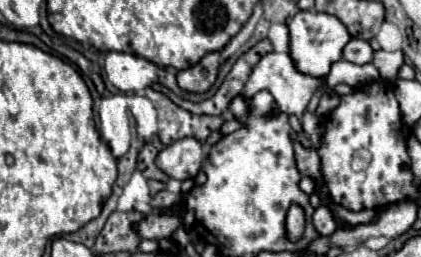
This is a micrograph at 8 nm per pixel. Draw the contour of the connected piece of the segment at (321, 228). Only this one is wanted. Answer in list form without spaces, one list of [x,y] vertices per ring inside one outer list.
[[[319,206],[315,212],[313,212],[313,226],[315,230],[321,234],[321,236],[329,236],[337,230],[337,222],[333,218],[333,214],[325,208],[325,206]]]

